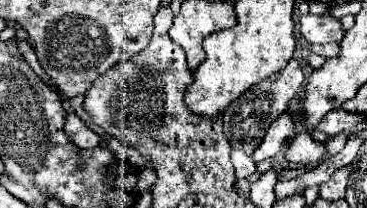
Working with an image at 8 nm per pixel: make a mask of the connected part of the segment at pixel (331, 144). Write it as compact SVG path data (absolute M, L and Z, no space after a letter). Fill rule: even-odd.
M344 132L331 138L334 139L328 139L326 141L327 153L325 153L325 157L323 157L323 161L339 153L343 149L347 141L347 135Z

